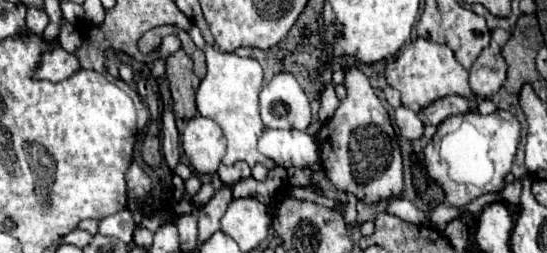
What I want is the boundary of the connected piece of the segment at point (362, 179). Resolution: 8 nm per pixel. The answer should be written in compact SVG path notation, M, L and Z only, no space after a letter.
M351 66L345 70L343 86L347 90L345 100L315 136L327 178L341 192L353 192L361 200L389 200L403 192L403 164L397 134L369 78L359 68Z

